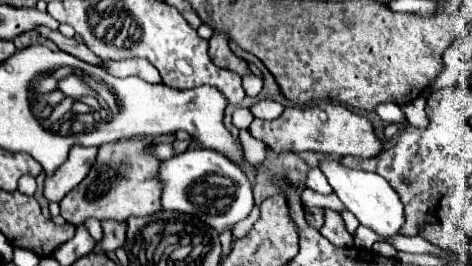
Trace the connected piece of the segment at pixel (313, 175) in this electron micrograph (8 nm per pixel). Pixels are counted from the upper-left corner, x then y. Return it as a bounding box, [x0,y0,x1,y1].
[306,168,334,194]

